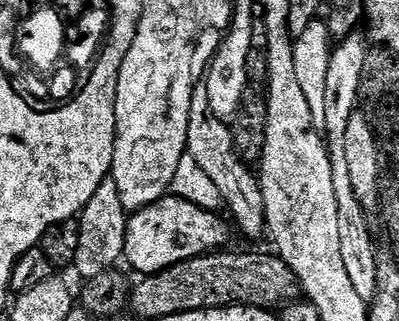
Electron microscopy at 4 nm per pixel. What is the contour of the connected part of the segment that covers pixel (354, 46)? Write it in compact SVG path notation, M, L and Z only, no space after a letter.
M360 32L351 34L349 38L341 38L335 43L330 56L330 68L326 72L326 120L322 127L334 176L334 196L338 200L338 240L342 261L346 273L350 276L350 284L354 284L358 296L362 296L362 300L367 303L371 303L381 289L380 266L376 263L376 242L372 239L372 226L368 223L369 211L362 208L354 192L354 184L350 184L346 161L346 127L350 124L350 116L356 114L361 105L360 85L369 49L369 39Z

